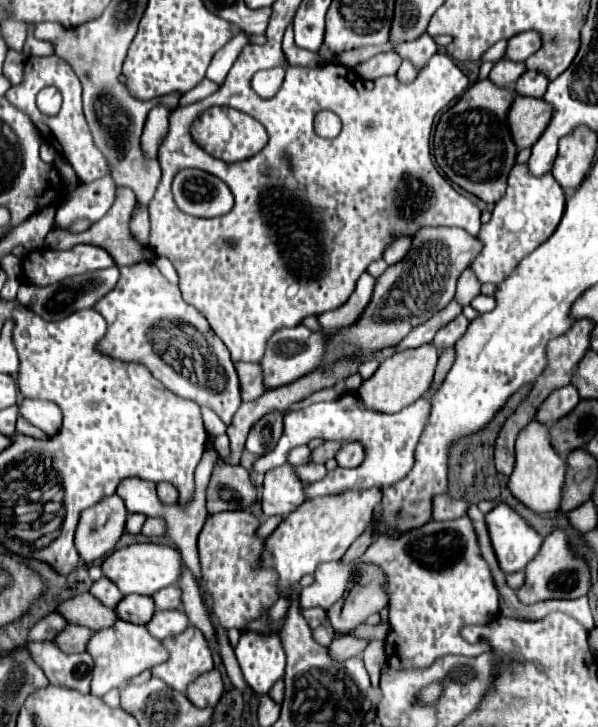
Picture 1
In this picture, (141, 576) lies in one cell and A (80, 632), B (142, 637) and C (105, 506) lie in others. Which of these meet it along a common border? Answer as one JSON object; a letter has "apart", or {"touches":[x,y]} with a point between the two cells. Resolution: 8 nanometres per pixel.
{"A":"apart","B":"apart","C":{"touches":[106,555]}}

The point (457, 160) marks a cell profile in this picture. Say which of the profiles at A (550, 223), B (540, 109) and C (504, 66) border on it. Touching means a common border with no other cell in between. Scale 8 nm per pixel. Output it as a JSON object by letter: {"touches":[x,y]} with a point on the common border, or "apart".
{"A":{"touches":[506,185]},"B":{"touches":[508,125]},"C":{"touches":[498,85]}}

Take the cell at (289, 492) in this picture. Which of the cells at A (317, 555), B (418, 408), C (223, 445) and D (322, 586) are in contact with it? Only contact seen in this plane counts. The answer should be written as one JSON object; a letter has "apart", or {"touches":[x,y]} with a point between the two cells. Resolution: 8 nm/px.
{"A":{"touches":[294,509]},"B":{"touches":[304,492]},"C":"apart","D":"apart"}

